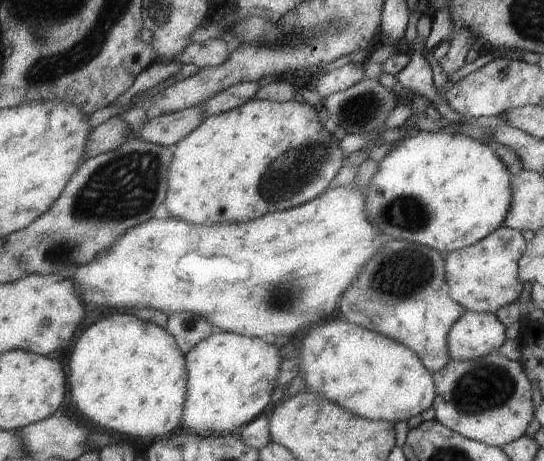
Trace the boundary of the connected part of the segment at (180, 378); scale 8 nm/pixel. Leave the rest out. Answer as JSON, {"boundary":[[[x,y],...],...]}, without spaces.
{"boundary":[[[113,314],[113,316],[105,316],[101,318],[99,322],[91,324],[87,330],[83,330],[83,334],[79,336],[76,342],[73,356],[71,357],[70,371],[72,375],[68,380],[68,390],[71,393],[71,402],[75,404],[78,412],[91,422],[91,424],[97,424],[97,426],[105,426],[111,430],[116,430],[128,436],[131,441],[135,438],[155,438],[155,436],[163,436],[167,432],[171,432],[178,424],[180,424],[180,418],[184,407],[184,400],[186,397],[186,380],[188,379],[188,372],[186,369],[186,358],[183,351],[179,348],[176,340],[167,329],[161,328],[159,325],[141,320],[139,317],[135,318],[133,314]]]}

